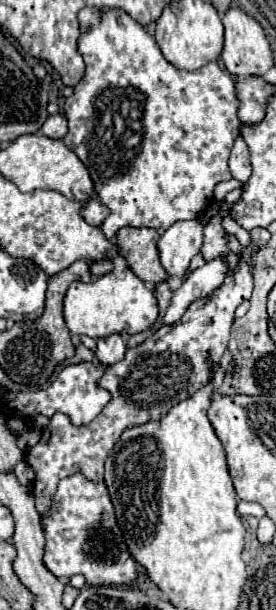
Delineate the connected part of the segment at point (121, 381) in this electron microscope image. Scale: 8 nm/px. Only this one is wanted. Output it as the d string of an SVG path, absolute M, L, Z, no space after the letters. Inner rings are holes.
M223 201L219 212L205 224L205 240L201 246L201 256L205 262L221 258L229 264L223 284L211 294L191 302L187 312L175 324L161 326L143 344L129 348L119 364L113 364L103 372L97 386L109 390L111 400L91 424L73 426L67 414L55 412L47 430L43 430L41 440L25 454L25 462L35 470L33 496L35 508L43 518L51 516L51 504L61 478L81 472L87 480L101 482L103 464L111 448L121 438L123 430L163 418L175 404L187 400L201 386L205 386L213 374L213 368L219 366L227 350L229 328L235 318L235 308L243 300L249 300L253 290L251 264L241 260L227 246L227 232L221 224L223 216L227 214L229 204Z

